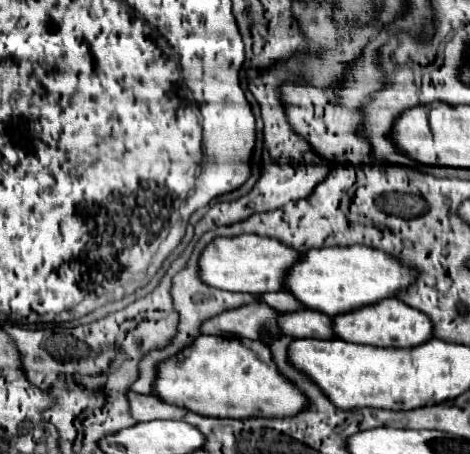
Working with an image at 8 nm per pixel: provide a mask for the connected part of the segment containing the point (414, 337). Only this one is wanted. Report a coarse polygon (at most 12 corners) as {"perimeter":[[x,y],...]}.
{"perimeter":[[386,298],[332,318],[336,338],[410,348],[432,338],[426,314]]}

